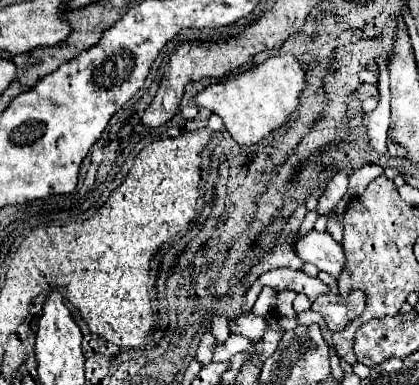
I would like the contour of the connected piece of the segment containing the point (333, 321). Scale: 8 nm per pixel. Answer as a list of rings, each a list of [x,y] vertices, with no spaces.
[[[353,289],[347,297],[331,291],[325,295],[319,295],[313,301],[311,309],[319,311],[325,317],[327,327],[331,331],[341,331],[347,325],[347,321],[353,321],[353,317],[359,317],[363,313],[365,299],[367,295],[361,289]]]

